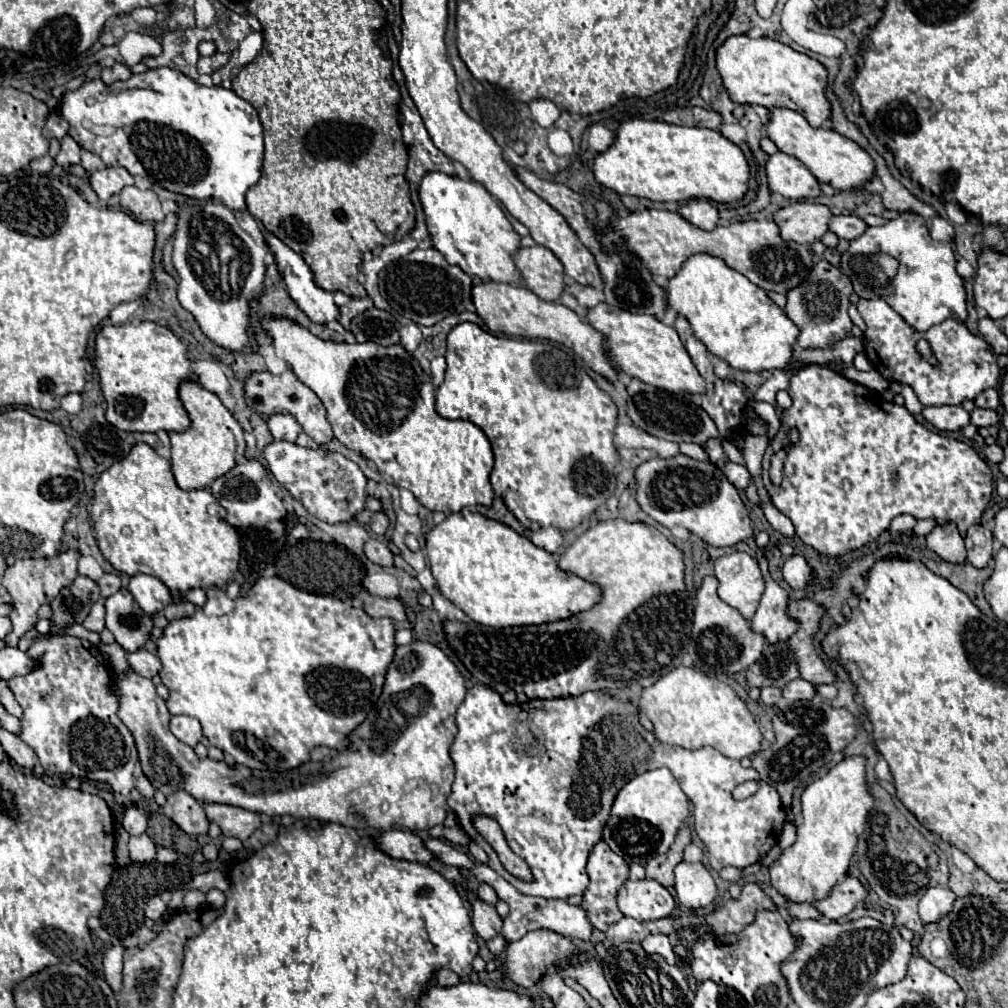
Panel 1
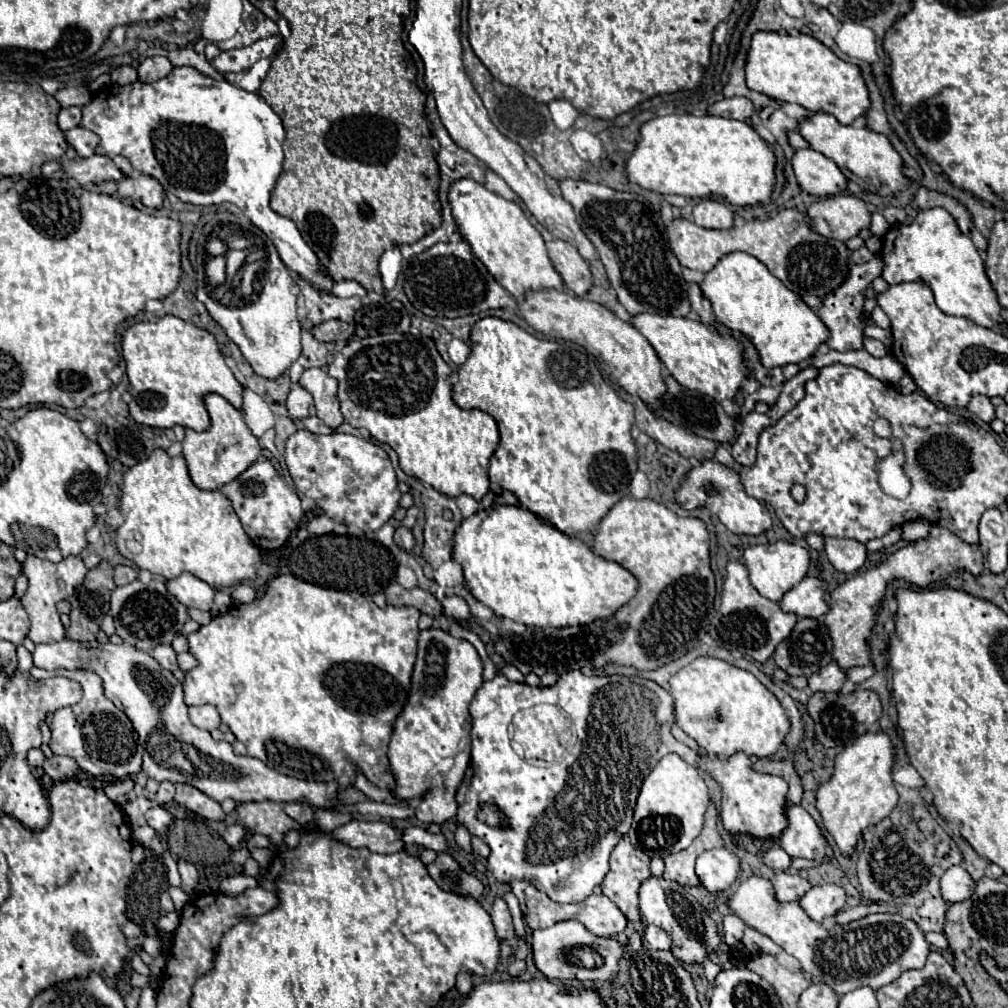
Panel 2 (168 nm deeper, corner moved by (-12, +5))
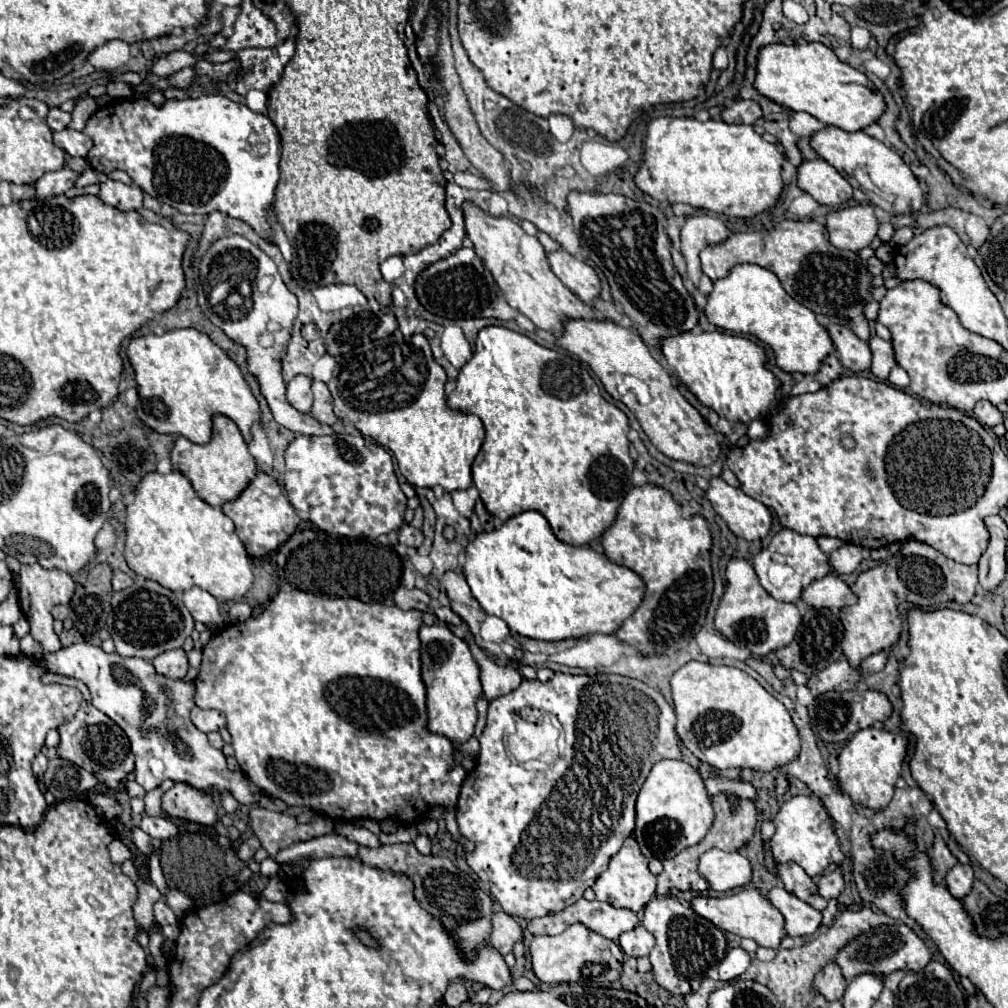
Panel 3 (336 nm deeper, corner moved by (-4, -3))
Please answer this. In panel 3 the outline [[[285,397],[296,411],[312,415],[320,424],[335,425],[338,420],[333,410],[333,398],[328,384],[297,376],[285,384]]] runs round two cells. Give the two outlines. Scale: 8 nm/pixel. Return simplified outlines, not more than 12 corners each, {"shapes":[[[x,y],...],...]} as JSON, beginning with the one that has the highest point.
{"shapes":[[[311,377],[285,384],[285,397],[300,413],[311,413]],[[313,380],[313,405],[309,415],[320,424],[335,425],[328,384]]]}

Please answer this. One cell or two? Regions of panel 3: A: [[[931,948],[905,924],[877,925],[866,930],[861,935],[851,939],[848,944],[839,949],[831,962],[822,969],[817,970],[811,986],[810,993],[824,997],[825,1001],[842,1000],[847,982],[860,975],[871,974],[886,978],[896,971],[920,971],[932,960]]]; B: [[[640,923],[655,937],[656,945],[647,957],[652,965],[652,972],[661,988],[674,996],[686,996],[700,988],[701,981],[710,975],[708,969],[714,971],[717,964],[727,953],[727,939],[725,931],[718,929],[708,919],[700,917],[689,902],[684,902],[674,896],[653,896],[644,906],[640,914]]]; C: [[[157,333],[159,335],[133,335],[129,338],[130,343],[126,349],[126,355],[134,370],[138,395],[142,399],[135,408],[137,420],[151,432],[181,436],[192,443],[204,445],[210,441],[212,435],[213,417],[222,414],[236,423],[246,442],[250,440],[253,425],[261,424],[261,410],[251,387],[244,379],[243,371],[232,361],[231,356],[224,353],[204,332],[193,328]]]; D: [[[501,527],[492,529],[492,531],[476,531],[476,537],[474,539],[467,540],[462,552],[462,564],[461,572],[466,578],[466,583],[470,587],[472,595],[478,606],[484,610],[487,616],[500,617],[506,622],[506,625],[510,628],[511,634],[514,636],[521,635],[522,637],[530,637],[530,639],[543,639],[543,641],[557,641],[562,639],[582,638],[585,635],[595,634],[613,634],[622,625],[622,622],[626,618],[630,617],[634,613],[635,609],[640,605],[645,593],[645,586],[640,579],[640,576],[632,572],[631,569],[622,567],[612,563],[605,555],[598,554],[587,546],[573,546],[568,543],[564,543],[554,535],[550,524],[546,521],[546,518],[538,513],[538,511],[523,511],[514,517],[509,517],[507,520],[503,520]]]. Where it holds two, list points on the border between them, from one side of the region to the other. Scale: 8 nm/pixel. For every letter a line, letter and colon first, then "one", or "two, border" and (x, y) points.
A: two, border (831, 961), (839, 969), (840, 975), (846, 982)
B: one
C: one
D: one

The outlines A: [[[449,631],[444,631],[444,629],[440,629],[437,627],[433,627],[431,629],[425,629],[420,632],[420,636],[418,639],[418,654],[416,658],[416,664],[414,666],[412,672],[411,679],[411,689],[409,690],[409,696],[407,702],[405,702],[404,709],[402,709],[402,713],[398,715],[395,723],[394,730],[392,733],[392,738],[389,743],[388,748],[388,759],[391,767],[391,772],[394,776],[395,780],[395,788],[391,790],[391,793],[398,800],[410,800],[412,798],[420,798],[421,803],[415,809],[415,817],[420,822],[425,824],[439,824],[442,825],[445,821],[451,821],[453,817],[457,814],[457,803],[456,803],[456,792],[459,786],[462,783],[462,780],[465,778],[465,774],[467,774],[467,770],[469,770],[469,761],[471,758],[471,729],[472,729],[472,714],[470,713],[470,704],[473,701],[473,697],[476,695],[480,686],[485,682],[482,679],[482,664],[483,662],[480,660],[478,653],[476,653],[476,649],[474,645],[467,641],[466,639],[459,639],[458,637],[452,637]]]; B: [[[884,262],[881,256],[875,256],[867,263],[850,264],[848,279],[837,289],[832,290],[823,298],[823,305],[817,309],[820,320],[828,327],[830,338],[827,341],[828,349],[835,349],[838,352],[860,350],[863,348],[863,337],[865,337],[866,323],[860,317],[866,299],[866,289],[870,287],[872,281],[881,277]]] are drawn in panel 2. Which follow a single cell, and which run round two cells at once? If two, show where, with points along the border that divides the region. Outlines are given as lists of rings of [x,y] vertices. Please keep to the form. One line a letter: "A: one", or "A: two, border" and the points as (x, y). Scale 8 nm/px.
A: one
B: one

